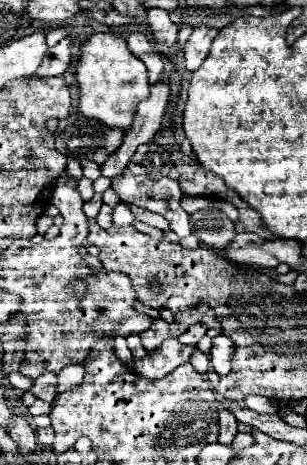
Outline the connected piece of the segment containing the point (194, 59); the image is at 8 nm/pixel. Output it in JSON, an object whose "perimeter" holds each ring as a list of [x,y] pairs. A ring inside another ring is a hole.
{"perimeter":[[[199,25],[197,29],[193,29],[189,41],[185,43],[185,65],[189,71],[195,71],[195,67],[199,67],[203,63],[215,35],[217,35],[217,29],[213,29],[213,27]]]}

